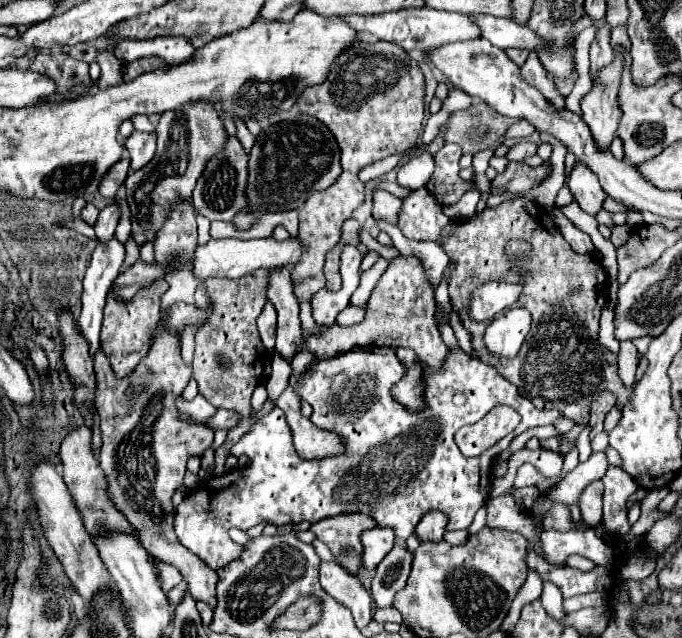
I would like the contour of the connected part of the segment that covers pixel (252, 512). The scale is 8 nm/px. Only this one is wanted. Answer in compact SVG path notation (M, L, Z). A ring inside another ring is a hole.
M350 351L350 353L342 353L342 355L336 355L336 357L332 357L332 359L322 359L322 361L314 363L314 365L310 363L302 373L292 373L292 375L290 375L292 387L296 389L296 393L300 395L300 399L306 399L306 401L314 407L314 413L312 413L310 421L312 421L316 427L320 427L320 429L334 431L334 433L346 437L346 441L348 441L346 453L344 453L344 455L338 455L338 457L330 457L330 459L312 459L312 461L298 459L298 457L296 457L296 459L288 459L288 457L292 457L292 455L296 453L296 449L294 449L294 443L292 443L292 437L290 437L290 427L288 427L288 423L286 423L286 419L284 419L284 411L280 411L280 409L276 407L272 413L268 413L268 415L264 415L262 419L258 419L258 421L252 425L250 433L246 433L246 435L232 447L232 455L246 455L249 459L248 465L242 467L242 469L238 469L238 471L228 471L228 473L222 475L222 477L212 477L212 479L208 479L206 485L202 483L196 491L190 493L190 497L186 497L186 499L180 503L180 513L176 515L176 525L174 525L180 543L182 543L184 547L188 547L192 553L196 553L204 563L208 563L208 567L220 569L220 567L224 567L226 563L238 559L238 555L244 551L244 547L238 547L238 545L228 537L228 529L230 529L230 527L250 529L250 527L254 527L254 525L258 525L258 523L264 523L264 521L274 523L274 525L288 525L288 523L300 523L300 521L316 523L318 519L324 519L324 517L334 517L334 515L340 515L340 513L356 513L356 511L360 511L360 513L366 513L366 515L374 517L374 519L378 521L380 527L392 527L394 533L396 533L396 537L398 537L400 541L406 541L408 535L410 535L410 533L414 531L414 527L418 525L418 521L422 519L422 515L428 513L428 511L432 511L432 509L436 509L436 511L442 511L442 513L448 515L448 529L468 529L470 523L472 523L472 519L474 519L474 515L476 515L476 511L478 511L478 509L486 503L486 499L488 499L490 481L492 481L492 473L490 473L490 463L492 463L492 459L498 457L500 453L510 445L510 441L512 441L516 435L520 435L522 431L526 431L526 429L530 429L530 427L552 425L554 419L560 417L560 413L558 413L556 409L552 409L552 411L536 409L536 407L532 405L532 401L520 397L520 395L518 395L518 389L516 389L512 383L508 383L498 371L494 371L494 369L488 367L488 365L480 365L480 361L474 361L474 359L468 357L464 351L450 351L448 359L444 361L444 367L424 373L424 385L426 385L426 389L424 389L424 399L426 399L426 407L424 407L422 411L414 411L414 413L412 413L412 411L408 411L406 407L402 407L400 403L394 403L392 397L388 395L392 383L396 383L402 375L404 375L404 367L402 367L402 363L398 361L398 357L396 357L394 353L372 353L372 351ZM498 405L510 405L512 409L516 409L516 411L520 413L520 417L522 417L520 425L518 425L510 435L506 435L501 441L498 441L498 443L486 450L480 457L470 457L470 459L456 457L456 459L454 459L454 447L456 447L454 433L456 433L460 427L464 427L464 425L470 425L470 423L480 421L490 409L494 409L494 407L498 407Z

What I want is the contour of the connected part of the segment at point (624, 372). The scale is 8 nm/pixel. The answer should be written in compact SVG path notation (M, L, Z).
M624 341L620 343L620 353L618 353L618 375L624 381L624 385L632 385L636 381L634 373L636 373L636 347L632 341Z

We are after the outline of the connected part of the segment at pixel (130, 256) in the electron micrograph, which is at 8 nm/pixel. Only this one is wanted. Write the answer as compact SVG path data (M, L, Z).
M130 239L130 241L126 243L126 259L124 259L124 263L122 263L120 273L128 271L128 267L138 259L138 255L140 255L140 249L138 249L138 245L134 243L134 239Z

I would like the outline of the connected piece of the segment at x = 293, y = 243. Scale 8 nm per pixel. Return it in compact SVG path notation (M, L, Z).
M210 239L206 245L196 247L194 251L194 275L200 281L206 281L208 277L226 277L226 279L240 279L246 273L252 273L254 269L266 267L294 267L298 263L298 257L302 255L302 243L300 239L286 239L286 241L274 241L268 239Z

